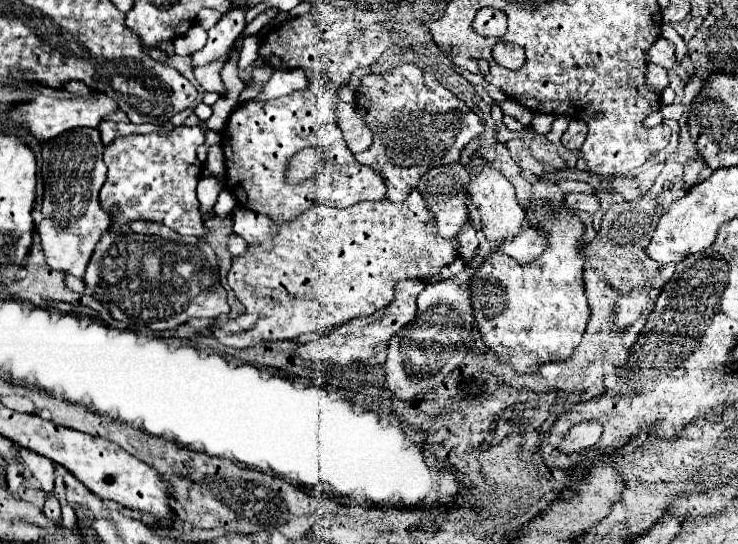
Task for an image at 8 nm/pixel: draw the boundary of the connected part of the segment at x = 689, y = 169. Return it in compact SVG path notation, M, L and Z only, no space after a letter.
M698 159L696 163L688 163L688 165L686 165L686 169L684 169L684 179L686 179L686 183L688 183L690 187L698 183L698 175L700 175L700 171L702 171L702 165L704 165L702 159Z

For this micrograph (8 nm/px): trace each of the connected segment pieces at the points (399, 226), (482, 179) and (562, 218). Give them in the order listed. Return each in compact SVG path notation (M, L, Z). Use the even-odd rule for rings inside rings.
M414 189L406 201L360 201L352 207L338 209L328 205L316 205L302 213L298 219L290 221L288 227L272 229L268 217L258 215L250 209L234 209L234 233L242 235L250 247L242 257L232 259L232 269L228 273L228 285L238 295L246 313L238 319L216 319L214 335L226 347L252 347L264 341L278 339L298 339L306 333L326 331L348 323L360 315L372 315L374 311L386 307L392 301L396 281L424 279L438 275L442 267L458 259L460 241L440 239L436 235L436 223L432 223L432 211L424 203L418 189ZM224 333L234 333L232 339L224 339Z
M474 155L470 159L468 175L470 175L468 195L482 215L482 225L484 225L482 231L484 231L486 239L488 241L506 241L506 239L516 237L520 233L520 227L522 227L522 221L524 221L524 211L516 201L512 183L508 179L504 179L502 173L498 169L494 169L490 165L490 161L486 161L480 155Z
M548 199L526 201L526 217L548 239L548 249L544 249L542 265L540 261L532 263L516 263L508 255L500 255L500 251L488 255L484 263L476 265L476 275L472 275L470 283L470 301L474 309L474 317L478 329L492 351L500 355L500 361L510 363L518 375L530 373L532 367L542 365L546 361L564 361L568 359L574 349L580 345L584 329L590 321L590 305L584 293L584 253L580 249L584 223L572 211L556 209Z

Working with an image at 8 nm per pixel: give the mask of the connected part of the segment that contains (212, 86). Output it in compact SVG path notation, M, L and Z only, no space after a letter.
M217 60L216 63L210 63L206 67L200 67L198 71L194 69L194 75L198 79L198 83L206 89L206 91L214 91L214 93L224 93L224 85L220 76L220 69L224 66L224 62Z

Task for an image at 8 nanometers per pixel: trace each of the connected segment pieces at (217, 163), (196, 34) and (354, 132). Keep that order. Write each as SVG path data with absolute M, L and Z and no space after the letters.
M220 145L210 147L206 167L208 167L208 171L212 175L224 175L226 173L226 159L224 159L224 153L222 153L222 147Z
M194 23L184 35L174 39L174 53L176 55L194 55L206 43L206 31Z
M338 101L336 103L336 117L338 117L338 127L344 133L344 141L348 143L348 149L352 153L364 151L372 143L372 131L368 131L364 127L366 123L362 123L354 105Z

